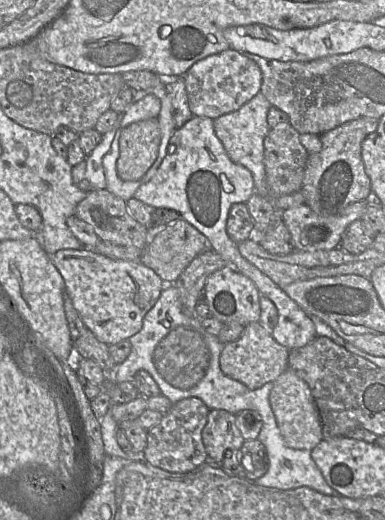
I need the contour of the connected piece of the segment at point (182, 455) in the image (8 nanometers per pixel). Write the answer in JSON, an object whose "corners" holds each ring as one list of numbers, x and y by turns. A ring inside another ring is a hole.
{"corners":[[197,397,184,398,174,403,161,420,148,430,142,458,152,466,172,473,196,470,208,460,202,430,207,423,209,411,205,403]]}

